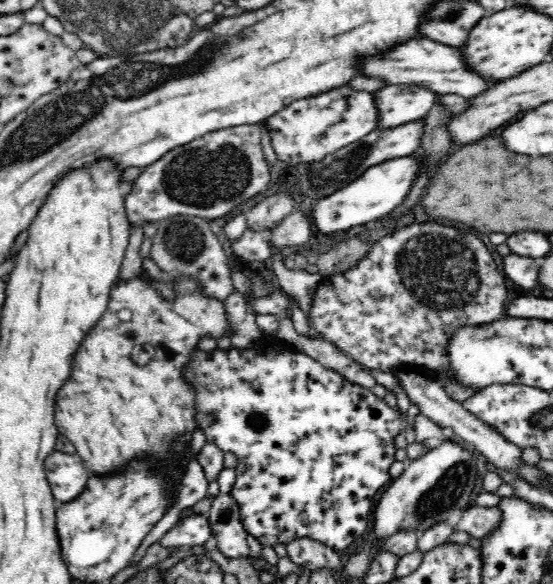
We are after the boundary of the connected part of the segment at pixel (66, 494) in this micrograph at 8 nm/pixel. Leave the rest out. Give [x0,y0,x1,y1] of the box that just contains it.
[44,451,90,504]

